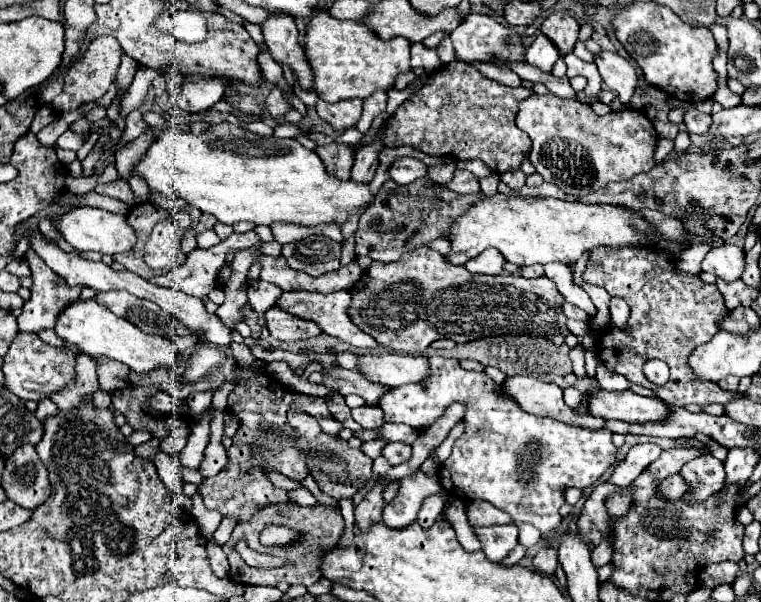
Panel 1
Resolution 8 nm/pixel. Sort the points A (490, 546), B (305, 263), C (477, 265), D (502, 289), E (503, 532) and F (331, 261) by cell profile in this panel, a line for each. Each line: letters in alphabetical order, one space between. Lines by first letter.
A E
B F
C
D

